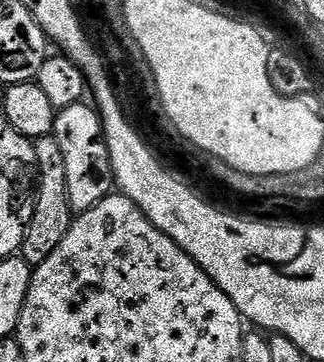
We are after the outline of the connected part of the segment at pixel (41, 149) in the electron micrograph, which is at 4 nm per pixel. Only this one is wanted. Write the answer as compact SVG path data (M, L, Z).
M52 135L33 142L38 164L38 183L32 219L22 240L20 255L29 265L36 267L44 263L44 259L48 259L48 255L52 255L56 247L60 247L60 242L64 240L64 235L68 235L70 224L74 222L76 215L70 210L68 203L68 174L64 168L64 151L60 151L60 143L56 143Z

